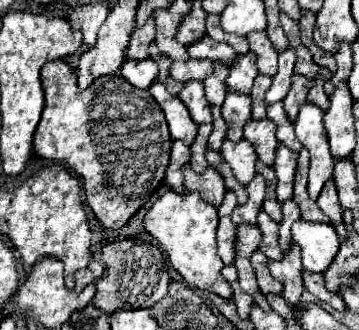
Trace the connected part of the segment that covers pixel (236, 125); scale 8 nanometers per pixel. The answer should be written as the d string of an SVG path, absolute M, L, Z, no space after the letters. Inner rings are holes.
M229 90L221 106L221 114L227 122L227 138L239 142L243 138L243 124L251 120L251 98L245 94L231 94Z

